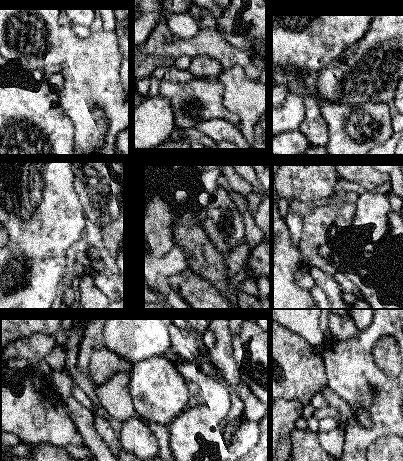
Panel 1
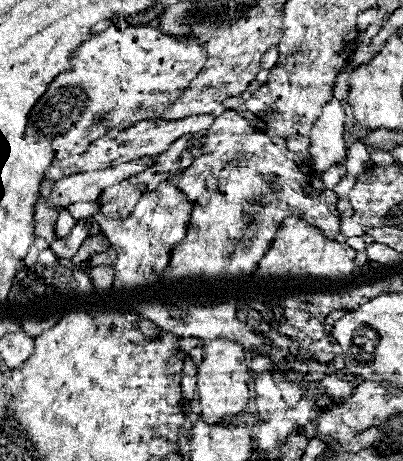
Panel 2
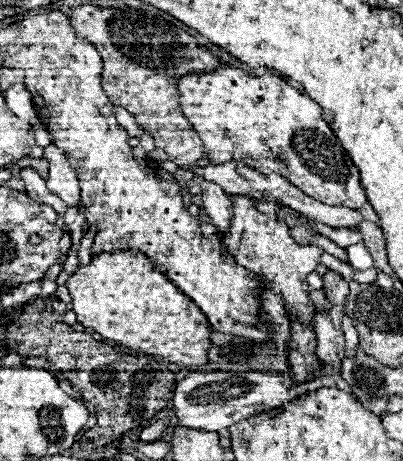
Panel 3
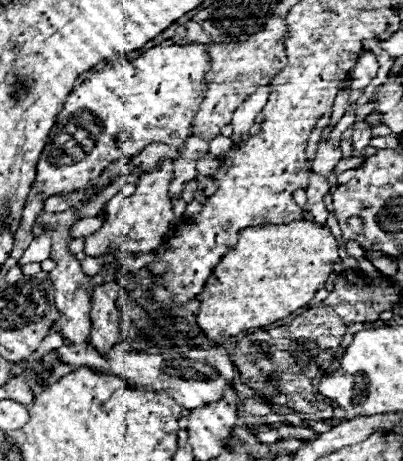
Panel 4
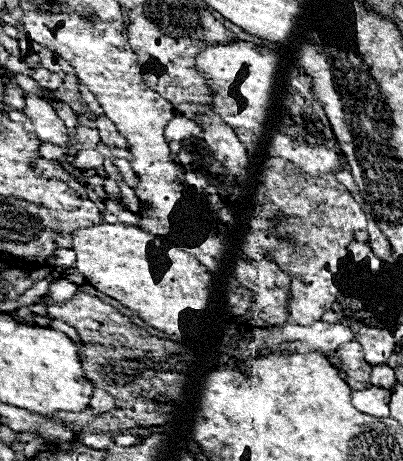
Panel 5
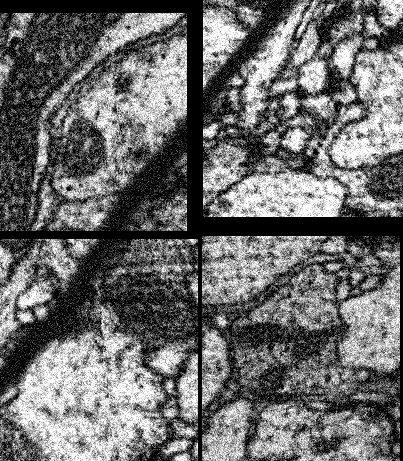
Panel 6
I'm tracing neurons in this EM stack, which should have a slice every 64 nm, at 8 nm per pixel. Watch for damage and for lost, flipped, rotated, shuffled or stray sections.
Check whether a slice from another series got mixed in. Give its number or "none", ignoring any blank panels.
1

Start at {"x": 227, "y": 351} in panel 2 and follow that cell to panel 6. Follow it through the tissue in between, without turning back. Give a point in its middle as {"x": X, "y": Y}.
{"x": 207, "y": 376}

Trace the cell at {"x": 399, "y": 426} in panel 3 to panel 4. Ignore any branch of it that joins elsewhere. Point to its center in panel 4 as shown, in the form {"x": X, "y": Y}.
{"x": 11, "y": 416}

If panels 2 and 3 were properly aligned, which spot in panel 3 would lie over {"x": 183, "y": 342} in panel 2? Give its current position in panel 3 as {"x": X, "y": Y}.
{"x": 232, "y": 431}

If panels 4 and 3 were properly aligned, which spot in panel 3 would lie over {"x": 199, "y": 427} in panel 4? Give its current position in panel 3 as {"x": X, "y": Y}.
{"x": 213, "y": 448}

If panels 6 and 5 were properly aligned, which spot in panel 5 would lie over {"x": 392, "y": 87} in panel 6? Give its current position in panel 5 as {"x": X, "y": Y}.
{"x": 3, "y": 147}

